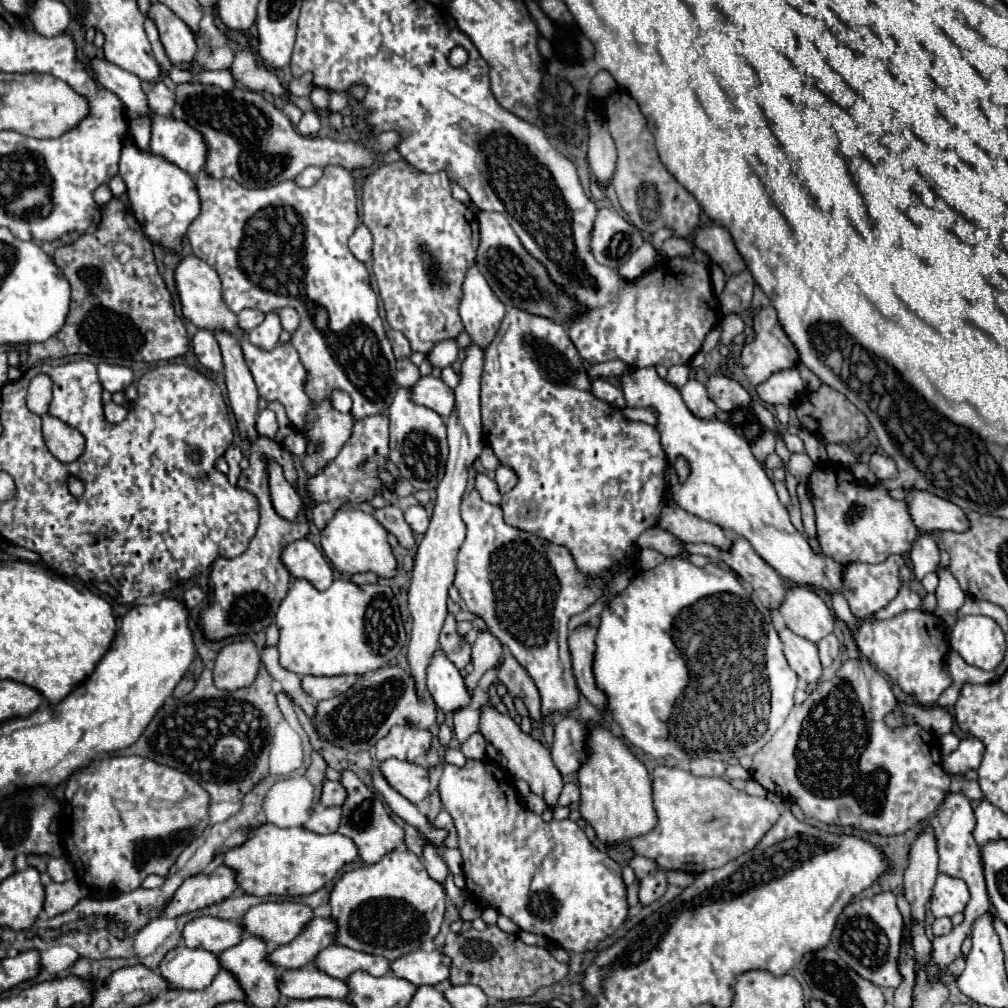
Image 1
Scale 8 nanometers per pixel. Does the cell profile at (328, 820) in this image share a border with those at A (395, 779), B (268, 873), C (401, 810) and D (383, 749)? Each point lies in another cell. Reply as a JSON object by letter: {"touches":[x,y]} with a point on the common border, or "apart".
{"A":"apart","B":{"touches":[318,833]},"C":"apart","D":"apart"}

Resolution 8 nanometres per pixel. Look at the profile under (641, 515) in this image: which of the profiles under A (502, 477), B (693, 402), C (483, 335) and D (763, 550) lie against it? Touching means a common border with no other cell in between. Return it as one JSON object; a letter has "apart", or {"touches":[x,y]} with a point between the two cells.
{"A":{"touches":[516,475]},"B":"apart","C":{"touches":[498,329]},"D":{"touches":[661,445]}}

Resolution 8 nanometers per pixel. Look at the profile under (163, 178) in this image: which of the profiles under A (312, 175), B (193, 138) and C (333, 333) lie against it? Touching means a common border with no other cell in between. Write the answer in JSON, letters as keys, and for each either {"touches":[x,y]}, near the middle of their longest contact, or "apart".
{"A":"apart","B":{"touches":[172,163]},"C":{"touches":[200,208]}}

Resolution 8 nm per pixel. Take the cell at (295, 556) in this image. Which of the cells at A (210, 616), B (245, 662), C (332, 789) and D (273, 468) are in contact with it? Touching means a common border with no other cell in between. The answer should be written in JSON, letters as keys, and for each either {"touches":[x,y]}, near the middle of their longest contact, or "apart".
{"A":{"touches":[281,553]},"B":"apart","C":"apart","D":"apart"}

